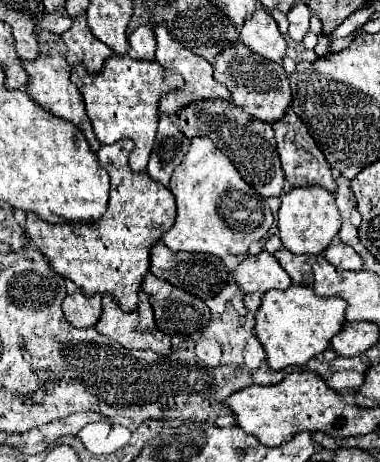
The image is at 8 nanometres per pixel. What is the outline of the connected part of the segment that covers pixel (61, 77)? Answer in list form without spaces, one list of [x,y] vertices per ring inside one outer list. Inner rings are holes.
[[[43,31],[39,35],[39,51],[41,51],[41,57],[35,59],[35,61],[23,61],[23,67],[25,71],[29,73],[31,81],[27,85],[27,93],[29,97],[33,97],[33,101],[37,101],[43,109],[47,109],[49,113],[65,119],[65,121],[71,121],[73,125],[77,125],[83,135],[87,137],[89,145],[91,145],[91,151],[97,153],[101,143],[97,141],[93,129],[91,129],[91,121],[85,113],[85,105],[83,105],[83,97],[79,93],[79,89],[71,83],[71,67],[69,63],[65,61],[65,43],[61,41],[59,35],[53,35],[49,31]]]

